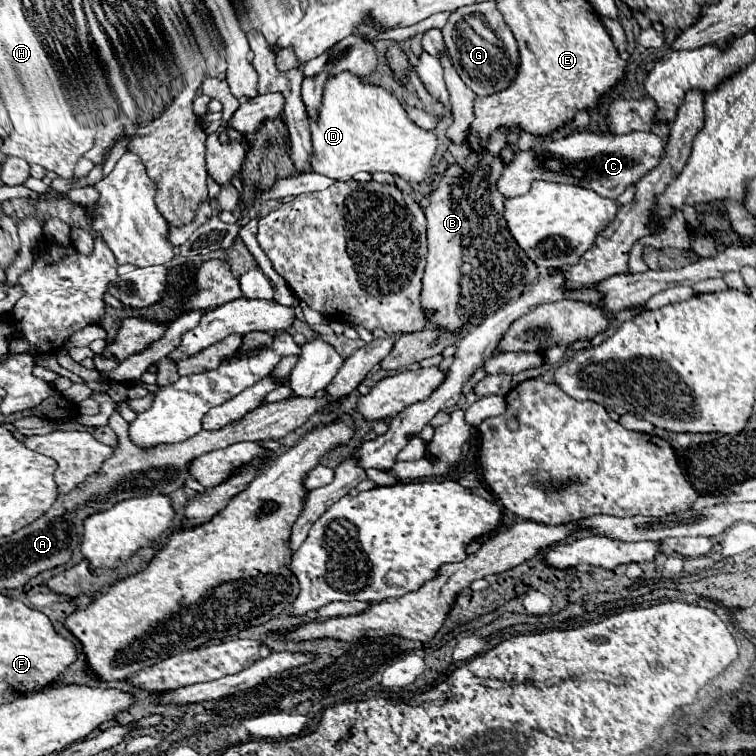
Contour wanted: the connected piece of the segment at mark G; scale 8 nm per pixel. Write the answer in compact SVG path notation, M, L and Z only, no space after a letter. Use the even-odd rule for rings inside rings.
M479 2L453 10L443 28L443 38L455 70L477 96L493 94L513 82L517 72L517 42L495 2ZM463 22L469 22L471 28Z

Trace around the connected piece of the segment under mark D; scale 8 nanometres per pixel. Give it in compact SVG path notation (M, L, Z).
M349 72L325 84L321 118L311 122L313 172L333 180L351 180L355 172L389 172L409 184L423 182L437 150L437 136L409 120L399 100L381 86L361 82Z

